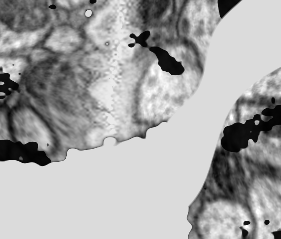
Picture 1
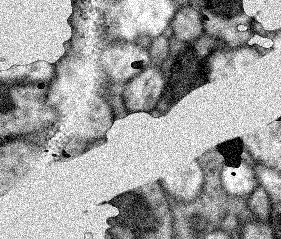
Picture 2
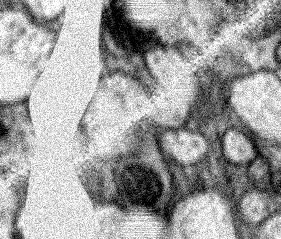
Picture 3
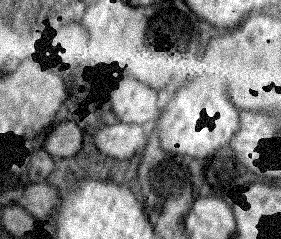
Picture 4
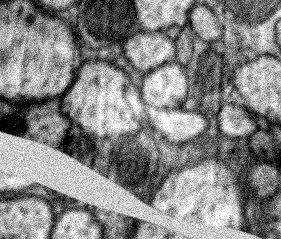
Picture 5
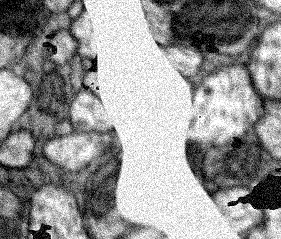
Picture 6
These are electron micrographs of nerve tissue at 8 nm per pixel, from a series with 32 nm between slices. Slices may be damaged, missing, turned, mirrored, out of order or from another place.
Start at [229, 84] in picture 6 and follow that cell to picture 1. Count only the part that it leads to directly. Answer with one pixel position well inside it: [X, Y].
[173, 89]

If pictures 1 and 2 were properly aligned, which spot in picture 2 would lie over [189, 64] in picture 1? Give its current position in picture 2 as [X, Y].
[64, 75]

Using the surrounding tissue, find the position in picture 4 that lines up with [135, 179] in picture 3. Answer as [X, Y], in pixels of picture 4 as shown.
[172, 173]

